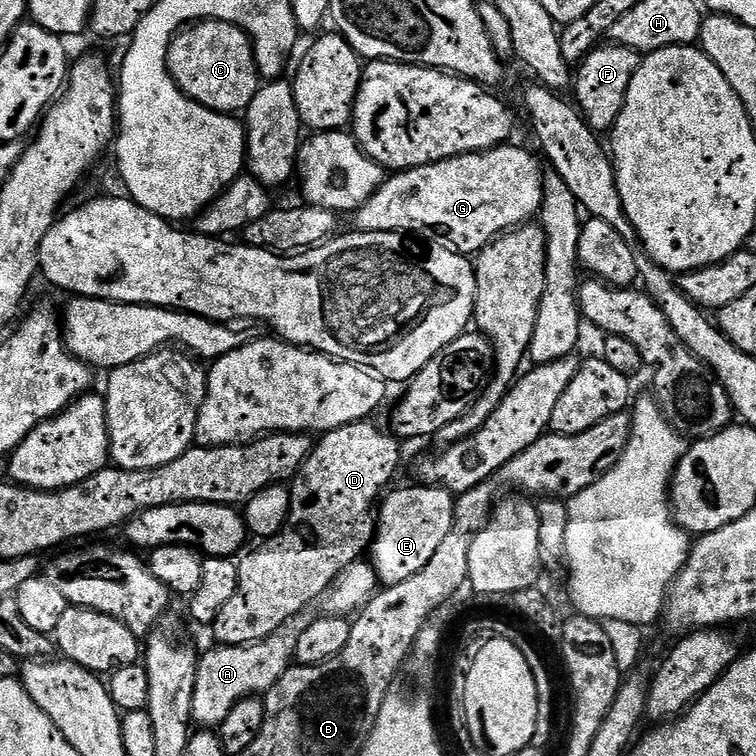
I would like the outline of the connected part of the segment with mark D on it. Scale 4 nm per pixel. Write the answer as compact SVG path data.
M368 420L347 424L325 432L315 441L312 453L306 458L290 481L288 498L288 520L276 536L269 536L261 548L256 548L245 560L239 561L238 594L218 614L211 624L210 632L216 635L215 643L223 646L257 644L267 636L273 636L283 624L301 615L312 603L319 601L328 587L341 576L349 566L355 564L369 551L374 535L373 529L364 525L368 511L381 499L380 488L387 489L396 471L400 468L400 444L391 431L379 428Z

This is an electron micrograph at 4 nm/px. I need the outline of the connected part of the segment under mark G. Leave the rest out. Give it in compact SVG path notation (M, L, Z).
M509 142L507 144L499 144L496 148L488 148L484 152L467 152L461 156L454 158L446 158L442 162L434 162L426 166L418 166L417 168L406 168L403 170L396 170L391 173L377 189L375 194L362 205L357 208L354 213L356 219L355 227L362 232L402 232L405 234L420 234L423 233L423 228L429 228L432 233L440 238L447 238L459 251L465 254L479 254L486 245L491 244L498 236L503 236L505 232L518 228L522 224L527 224L539 213L542 206L542 198L544 197L544 173L545 169L540 168L540 164L527 152L524 148L515 148L515 143Z

